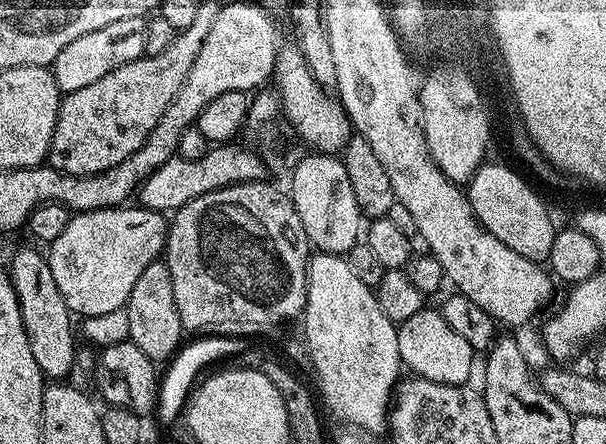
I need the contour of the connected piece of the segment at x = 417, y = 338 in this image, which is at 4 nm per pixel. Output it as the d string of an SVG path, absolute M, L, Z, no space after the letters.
M423 308L400 324L397 332L397 346L403 365L415 376L446 385L469 383L476 353L470 343L457 334L445 322L441 311Z

